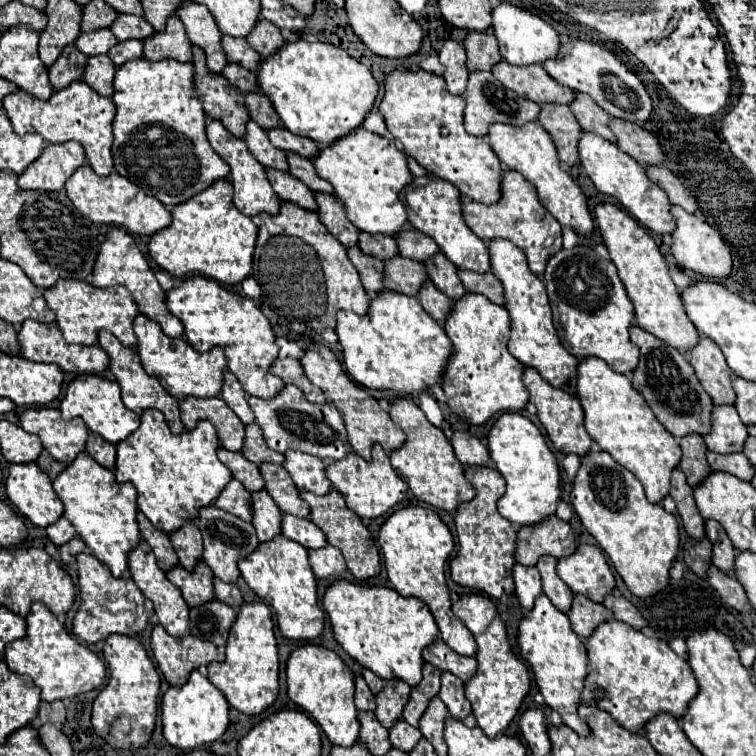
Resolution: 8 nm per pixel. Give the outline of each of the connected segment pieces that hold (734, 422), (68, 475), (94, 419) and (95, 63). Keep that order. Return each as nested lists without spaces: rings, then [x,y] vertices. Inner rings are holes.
[[[716,405],[712,409],[712,429],[702,437],[710,451],[734,453],[742,451],[748,433],[734,405]]]
[[[80,453],[54,481],[52,487],[64,505],[64,517],[74,525],[88,551],[108,565],[116,577],[128,575],[126,555],[138,545],[140,531],[136,523],[136,489],[130,483],[118,483],[110,469],[104,469],[88,453]]]
[[[80,375],[74,381],[70,381],[60,401],[60,413],[64,419],[82,417],[90,431],[102,435],[112,445],[126,439],[134,429],[138,429],[138,423],[140,423],[138,413],[124,407],[120,399],[120,387],[116,385],[116,381],[110,381],[102,375]]]
[[[106,55],[88,57],[84,67],[84,81],[100,95],[112,95],[112,77],[116,73],[116,65]]]

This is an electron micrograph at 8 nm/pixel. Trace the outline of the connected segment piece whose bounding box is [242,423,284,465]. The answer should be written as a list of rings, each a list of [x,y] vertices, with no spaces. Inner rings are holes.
[[[256,423],[246,425],[246,437],[244,437],[244,445],[242,445],[242,455],[248,461],[256,463],[256,465],[260,465],[264,461],[270,461],[270,463],[282,463],[284,461],[282,453],[276,453],[276,451],[268,449],[264,445],[264,437],[262,437],[260,427]]]

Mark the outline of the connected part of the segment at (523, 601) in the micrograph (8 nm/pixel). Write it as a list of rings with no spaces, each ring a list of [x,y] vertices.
[[[514,563],[512,575],[514,575],[516,597],[518,597],[520,605],[522,605],[526,611],[532,609],[532,601],[542,593],[538,569],[536,569],[536,567],[526,567],[526,565]]]

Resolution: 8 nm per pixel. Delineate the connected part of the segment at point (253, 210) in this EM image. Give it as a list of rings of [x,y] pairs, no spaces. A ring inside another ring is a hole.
[[[210,119],[208,125],[206,125],[206,135],[208,135],[208,141],[212,145],[212,149],[230,165],[230,181],[234,185],[234,205],[238,211],[242,211],[244,215],[252,217],[252,215],[258,215],[260,211],[266,211],[266,213],[278,213],[278,207],[280,207],[280,197],[276,195],[276,191],[272,189],[272,185],[268,183],[266,179],[266,173],[264,173],[264,167],[248,153],[246,145],[244,145],[244,139],[238,139],[234,135],[230,135],[226,131],[226,127],[216,121],[216,119]]]

